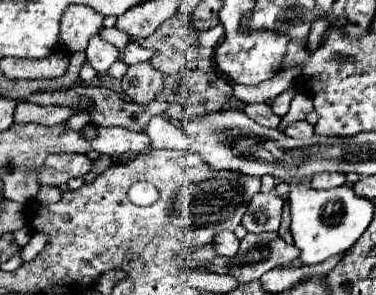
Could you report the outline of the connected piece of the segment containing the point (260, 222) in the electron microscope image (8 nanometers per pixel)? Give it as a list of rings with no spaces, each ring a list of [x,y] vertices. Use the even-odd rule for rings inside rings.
[[[258,193],[248,203],[248,209],[242,217],[242,225],[250,233],[264,233],[264,231],[278,231],[280,217],[282,217],[284,199],[276,197],[274,193]]]

